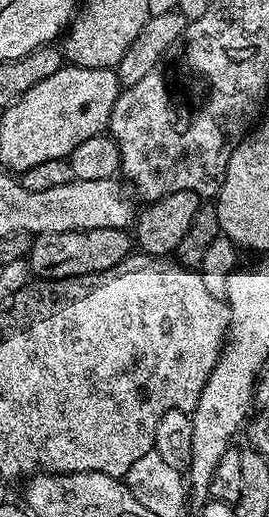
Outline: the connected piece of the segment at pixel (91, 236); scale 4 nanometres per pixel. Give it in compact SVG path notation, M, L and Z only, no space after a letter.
M92 228L76 232L39 234L30 243L28 270L42 280L75 278L85 274L104 272L123 262L132 253L132 238L126 230Z

